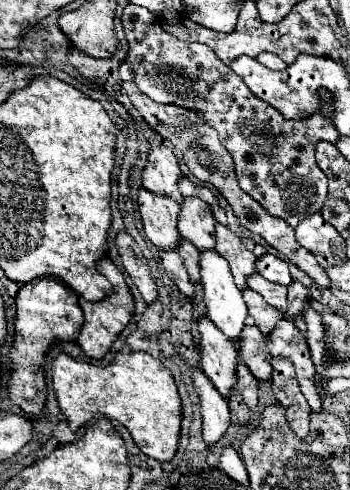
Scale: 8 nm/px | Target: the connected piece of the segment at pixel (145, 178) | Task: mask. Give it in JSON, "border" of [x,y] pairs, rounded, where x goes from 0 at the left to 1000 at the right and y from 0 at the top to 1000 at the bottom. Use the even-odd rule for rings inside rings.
{"border":[[[451,296],[423,316],[423,337],[406,353],[406,378],[429,394],[457,394],[463,402],[486,402],[520,418],[526,402],[514,398],[509,369],[520,361],[503,316],[474,300]]]}

